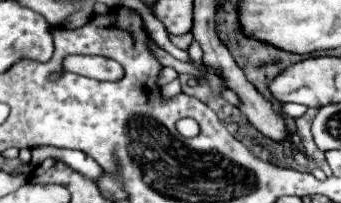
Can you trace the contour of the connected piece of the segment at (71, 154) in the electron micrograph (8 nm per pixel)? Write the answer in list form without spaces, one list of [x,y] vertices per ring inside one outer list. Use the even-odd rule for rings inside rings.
[[[33,148],[33,158],[31,158],[31,164],[41,164],[45,158],[55,158],[55,160],[61,160],[65,162],[67,166],[75,168],[77,172],[81,172],[83,176],[87,174],[91,180],[97,180],[101,176],[101,168],[83,152],[77,152],[77,150],[65,150],[65,148]]]

